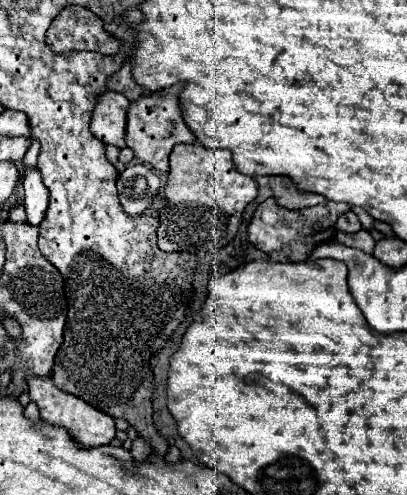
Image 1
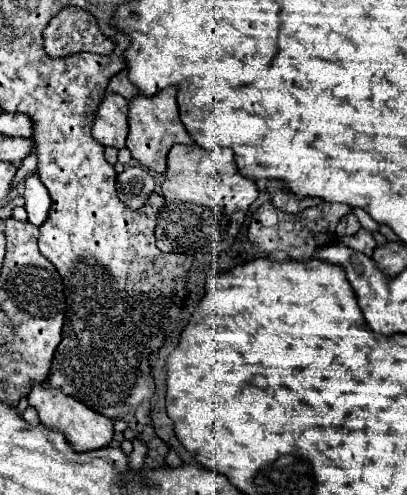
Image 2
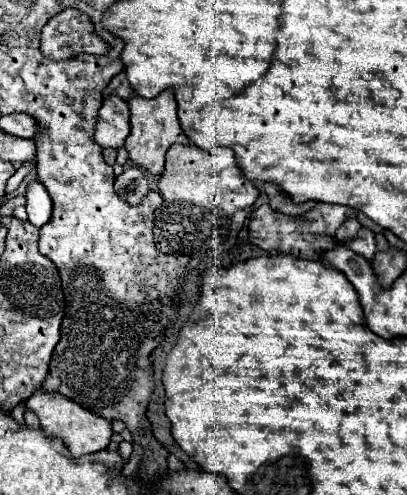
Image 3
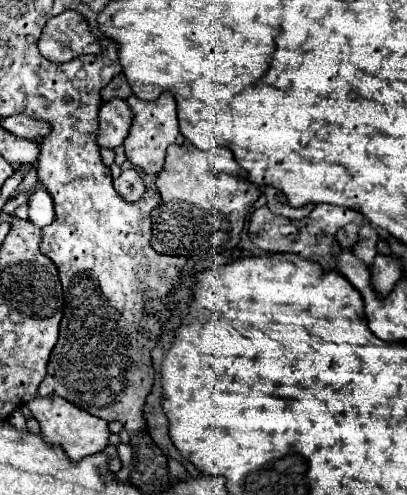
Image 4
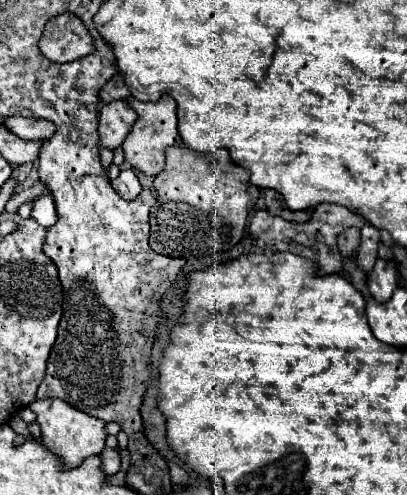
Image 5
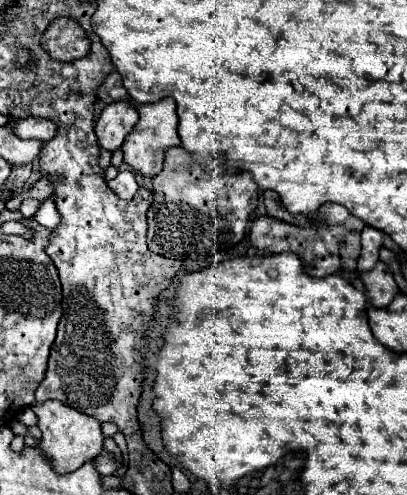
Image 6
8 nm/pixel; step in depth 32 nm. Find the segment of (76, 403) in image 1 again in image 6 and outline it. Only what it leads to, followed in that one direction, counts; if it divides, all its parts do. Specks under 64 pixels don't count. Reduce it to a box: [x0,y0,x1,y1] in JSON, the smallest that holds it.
[32,400,104,474]

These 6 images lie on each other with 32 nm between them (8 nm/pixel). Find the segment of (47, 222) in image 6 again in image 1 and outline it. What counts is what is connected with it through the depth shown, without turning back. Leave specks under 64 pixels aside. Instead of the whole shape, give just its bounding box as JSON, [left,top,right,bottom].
[22,166,48,224]

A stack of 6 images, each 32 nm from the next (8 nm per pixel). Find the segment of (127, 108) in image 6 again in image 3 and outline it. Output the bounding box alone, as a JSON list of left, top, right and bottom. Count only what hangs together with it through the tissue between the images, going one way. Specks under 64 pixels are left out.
[94,96,130,148]

